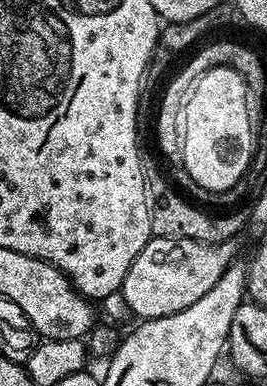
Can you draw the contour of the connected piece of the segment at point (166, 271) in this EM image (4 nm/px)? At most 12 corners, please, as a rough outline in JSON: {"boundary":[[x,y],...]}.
{"boundary":[[159,235],[131,261],[120,293],[138,320],[215,289],[238,258],[221,243]]}

